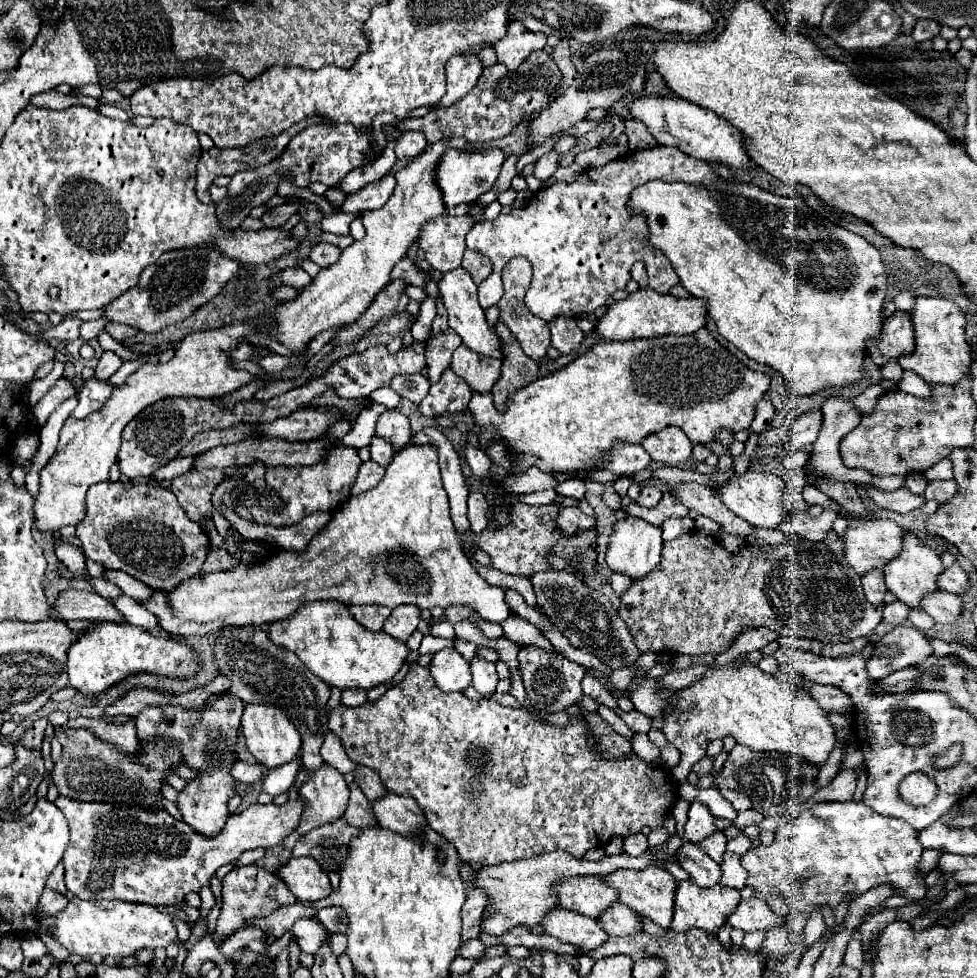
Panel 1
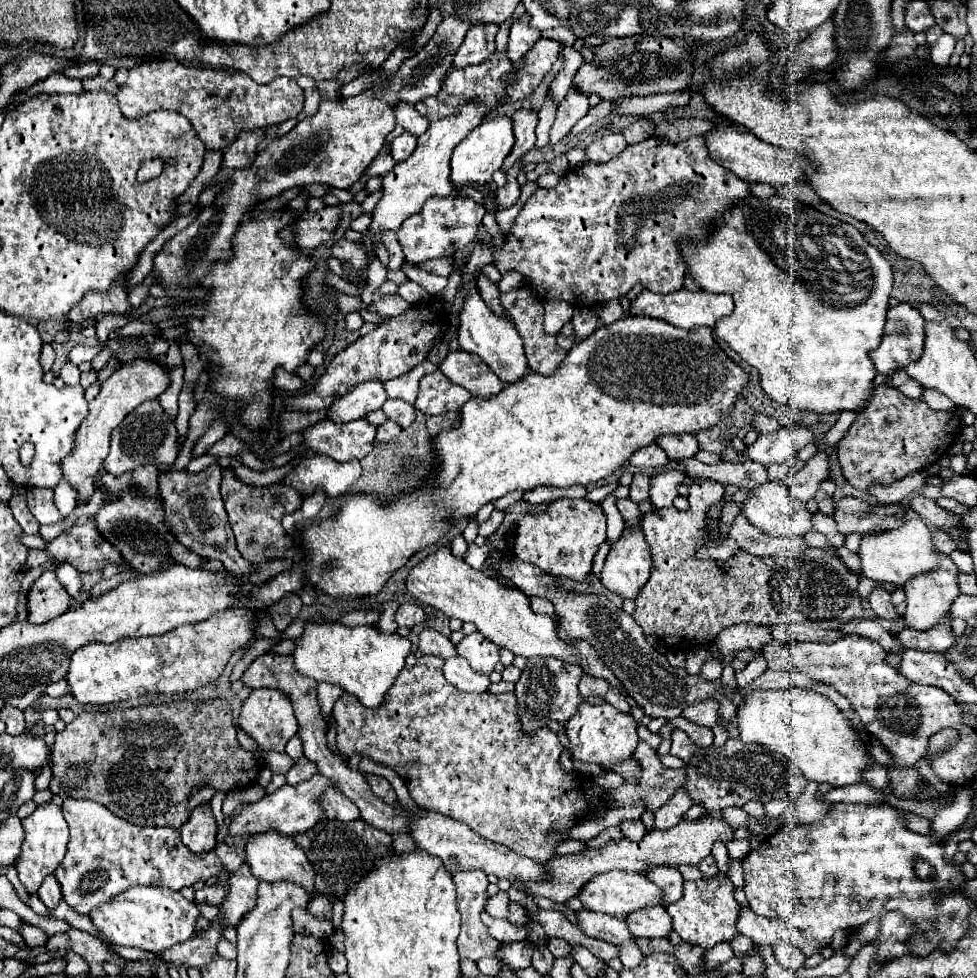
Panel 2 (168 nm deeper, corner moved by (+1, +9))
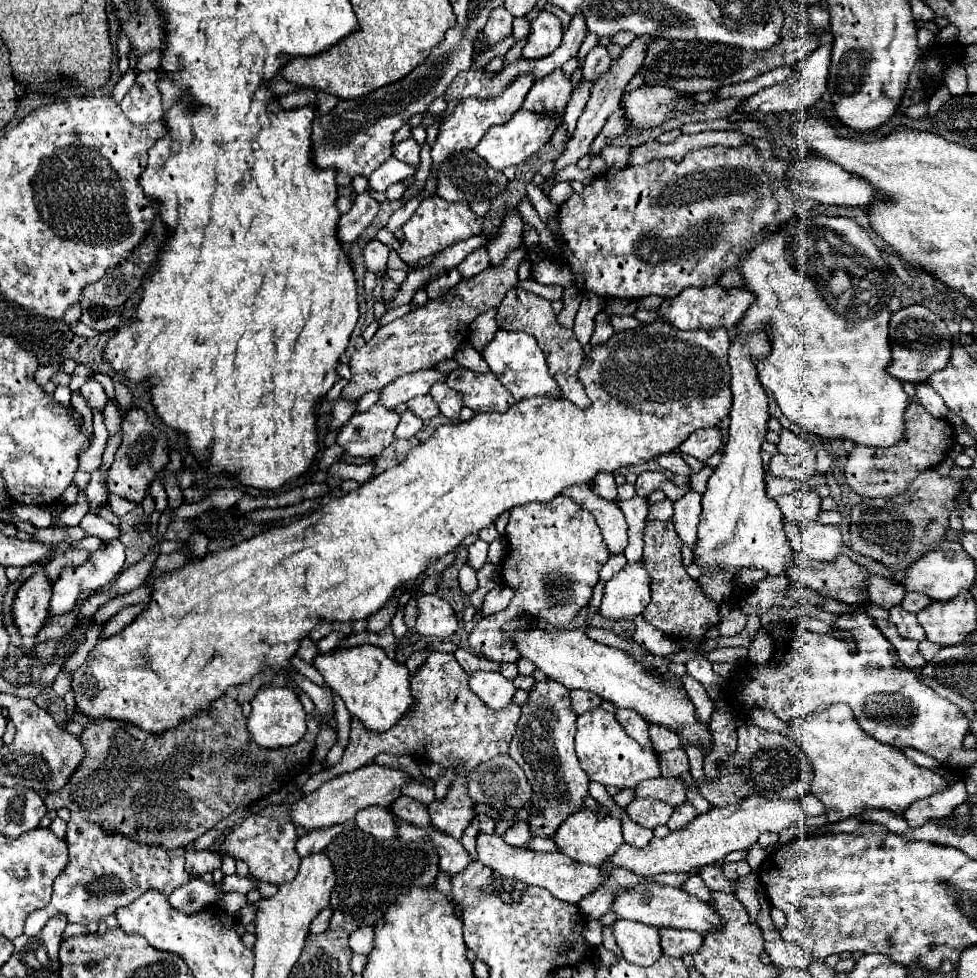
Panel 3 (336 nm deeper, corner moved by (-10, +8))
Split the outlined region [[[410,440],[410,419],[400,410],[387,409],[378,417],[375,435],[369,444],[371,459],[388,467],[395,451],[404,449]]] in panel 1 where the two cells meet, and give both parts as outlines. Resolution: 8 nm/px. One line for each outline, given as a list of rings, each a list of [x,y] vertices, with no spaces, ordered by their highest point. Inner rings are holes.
[[[387,409],[378,417],[375,436],[388,440],[395,451],[404,449],[411,440],[410,419],[400,410]]]
[[[381,436],[372,437],[372,441],[369,444],[371,459],[384,467],[388,467],[391,462],[395,448],[388,440],[384,440]]]

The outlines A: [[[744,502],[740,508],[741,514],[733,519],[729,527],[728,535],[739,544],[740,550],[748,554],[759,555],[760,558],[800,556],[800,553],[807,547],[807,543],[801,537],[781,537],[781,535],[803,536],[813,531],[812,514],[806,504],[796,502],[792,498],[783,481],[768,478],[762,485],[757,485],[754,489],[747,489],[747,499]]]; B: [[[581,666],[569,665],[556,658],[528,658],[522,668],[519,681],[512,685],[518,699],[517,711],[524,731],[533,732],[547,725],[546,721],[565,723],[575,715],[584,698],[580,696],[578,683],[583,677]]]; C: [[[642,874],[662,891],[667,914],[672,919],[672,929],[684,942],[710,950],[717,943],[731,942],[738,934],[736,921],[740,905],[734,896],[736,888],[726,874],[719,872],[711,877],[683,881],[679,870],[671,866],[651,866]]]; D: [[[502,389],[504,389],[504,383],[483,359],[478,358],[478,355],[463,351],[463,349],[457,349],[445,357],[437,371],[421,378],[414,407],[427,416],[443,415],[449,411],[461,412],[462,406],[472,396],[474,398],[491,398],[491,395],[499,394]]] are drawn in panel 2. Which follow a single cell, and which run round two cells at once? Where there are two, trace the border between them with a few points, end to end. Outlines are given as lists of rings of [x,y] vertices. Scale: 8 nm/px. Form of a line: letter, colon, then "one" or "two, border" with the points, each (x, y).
A: two, border (741, 514), (763, 533), (780, 537)
B: one
C: two, border (683, 881), (683, 890), (680, 897), (675, 902), (666, 906)
D: two, border (439, 368), (452, 382), (462, 386), (471, 396)

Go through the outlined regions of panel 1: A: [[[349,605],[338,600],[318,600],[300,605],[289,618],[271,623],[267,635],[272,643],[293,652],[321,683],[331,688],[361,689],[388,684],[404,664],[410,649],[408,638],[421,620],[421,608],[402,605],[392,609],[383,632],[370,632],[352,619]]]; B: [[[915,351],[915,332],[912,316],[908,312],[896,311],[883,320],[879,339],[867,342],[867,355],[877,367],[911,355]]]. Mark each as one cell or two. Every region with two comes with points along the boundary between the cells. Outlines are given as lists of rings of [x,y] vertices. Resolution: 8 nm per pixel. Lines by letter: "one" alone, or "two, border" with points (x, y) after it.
A: two, border (383, 632), (385, 631), (406, 643)
B: one

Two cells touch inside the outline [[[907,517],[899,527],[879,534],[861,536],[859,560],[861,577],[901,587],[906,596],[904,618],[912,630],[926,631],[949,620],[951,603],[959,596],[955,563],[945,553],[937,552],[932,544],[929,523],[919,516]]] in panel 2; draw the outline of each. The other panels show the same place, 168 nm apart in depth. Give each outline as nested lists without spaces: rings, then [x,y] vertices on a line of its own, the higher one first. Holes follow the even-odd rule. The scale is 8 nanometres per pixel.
[[[919,516],[907,517],[899,527],[883,531],[879,534],[864,534],[861,536],[859,560],[861,577],[868,577],[882,583],[893,583],[901,587],[907,580],[917,574],[938,570],[939,560],[936,548],[932,544],[932,534],[929,523]]]
[[[937,552],[937,556],[939,560],[938,570],[928,571],[926,574],[917,574],[901,586],[906,596],[904,618],[907,619],[912,630],[930,630],[944,620],[949,620],[948,614],[951,603],[960,594],[960,589],[957,586],[957,577],[960,572],[955,563],[943,552]]]

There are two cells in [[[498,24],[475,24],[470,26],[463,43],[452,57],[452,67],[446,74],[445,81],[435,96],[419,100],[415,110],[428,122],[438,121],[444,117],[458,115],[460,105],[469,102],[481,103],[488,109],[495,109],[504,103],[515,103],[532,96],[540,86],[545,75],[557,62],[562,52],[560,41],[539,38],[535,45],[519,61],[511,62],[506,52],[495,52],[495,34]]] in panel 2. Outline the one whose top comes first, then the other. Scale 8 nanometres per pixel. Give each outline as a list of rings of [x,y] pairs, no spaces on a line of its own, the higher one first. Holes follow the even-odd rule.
[[[498,24],[471,25],[463,43],[452,57],[451,70],[478,65],[486,61],[490,55],[495,54],[495,34],[498,29]]]
[[[539,38],[531,50],[516,62],[511,62],[507,58],[506,52],[495,52],[483,63],[470,65],[464,69],[450,70],[446,74],[440,91],[435,96],[419,100],[415,104],[415,110],[419,116],[428,119],[428,122],[434,122],[438,119],[444,119],[444,117],[458,115],[460,105],[469,102],[481,103],[492,110],[504,103],[515,103],[515,101],[527,99],[540,86],[545,75],[557,62],[561,52],[561,42],[548,38]]]

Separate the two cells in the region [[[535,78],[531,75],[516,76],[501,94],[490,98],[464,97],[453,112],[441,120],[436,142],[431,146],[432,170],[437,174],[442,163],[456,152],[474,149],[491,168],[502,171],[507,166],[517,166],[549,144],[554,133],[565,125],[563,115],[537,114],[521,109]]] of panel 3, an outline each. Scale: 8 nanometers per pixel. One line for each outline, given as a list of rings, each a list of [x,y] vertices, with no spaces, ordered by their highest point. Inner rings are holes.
[[[520,75],[516,76],[498,96],[485,99],[479,99],[478,97],[460,99],[453,112],[447,118],[441,120],[438,138],[431,146],[432,170],[437,174],[442,163],[445,163],[445,160],[449,160],[450,155],[476,148],[487,130],[499,124],[506,124],[506,122],[511,120],[512,116],[518,110],[521,110],[524,99],[529,90],[532,89],[534,81],[535,78],[531,75]]]
[[[521,109],[512,116],[506,124],[499,124],[486,131],[482,140],[474,148],[491,168],[502,171],[507,166],[517,166],[541,151],[542,147],[549,144],[554,133],[565,125],[563,115],[537,114],[530,110]]]

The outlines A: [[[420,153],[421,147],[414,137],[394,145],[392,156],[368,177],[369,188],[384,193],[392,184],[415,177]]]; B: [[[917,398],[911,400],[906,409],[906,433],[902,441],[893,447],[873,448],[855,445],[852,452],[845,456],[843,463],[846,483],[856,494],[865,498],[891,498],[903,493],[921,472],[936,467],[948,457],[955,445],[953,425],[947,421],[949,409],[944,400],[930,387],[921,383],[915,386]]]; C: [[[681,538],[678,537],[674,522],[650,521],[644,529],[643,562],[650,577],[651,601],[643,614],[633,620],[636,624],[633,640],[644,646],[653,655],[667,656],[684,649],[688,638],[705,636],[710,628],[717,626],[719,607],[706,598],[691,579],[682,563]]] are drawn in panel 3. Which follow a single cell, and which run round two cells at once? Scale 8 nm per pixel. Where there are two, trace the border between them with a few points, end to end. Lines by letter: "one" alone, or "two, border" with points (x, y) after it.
A: two, border (392, 156), (404, 162), (416, 167)
B: two, border (915, 400), (935, 417), (946, 419)
C: two, border (641, 614), (649, 624), (662, 634), (682, 644)

